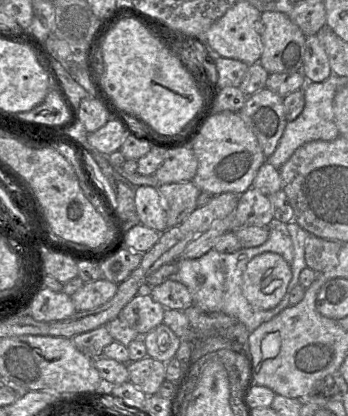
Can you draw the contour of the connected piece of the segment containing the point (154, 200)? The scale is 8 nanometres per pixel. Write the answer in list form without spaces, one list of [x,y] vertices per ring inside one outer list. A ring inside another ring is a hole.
[[[147,185],[137,186],[135,206],[139,223],[160,233],[168,229],[167,214],[158,187]]]

